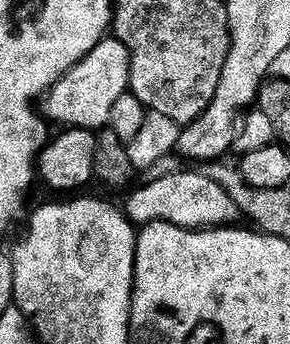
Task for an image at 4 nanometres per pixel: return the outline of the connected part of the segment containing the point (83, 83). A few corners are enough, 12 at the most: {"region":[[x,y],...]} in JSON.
{"region":[[115,37],[73,65],[44,98],[58,127],[98,131],[129,90]]}

